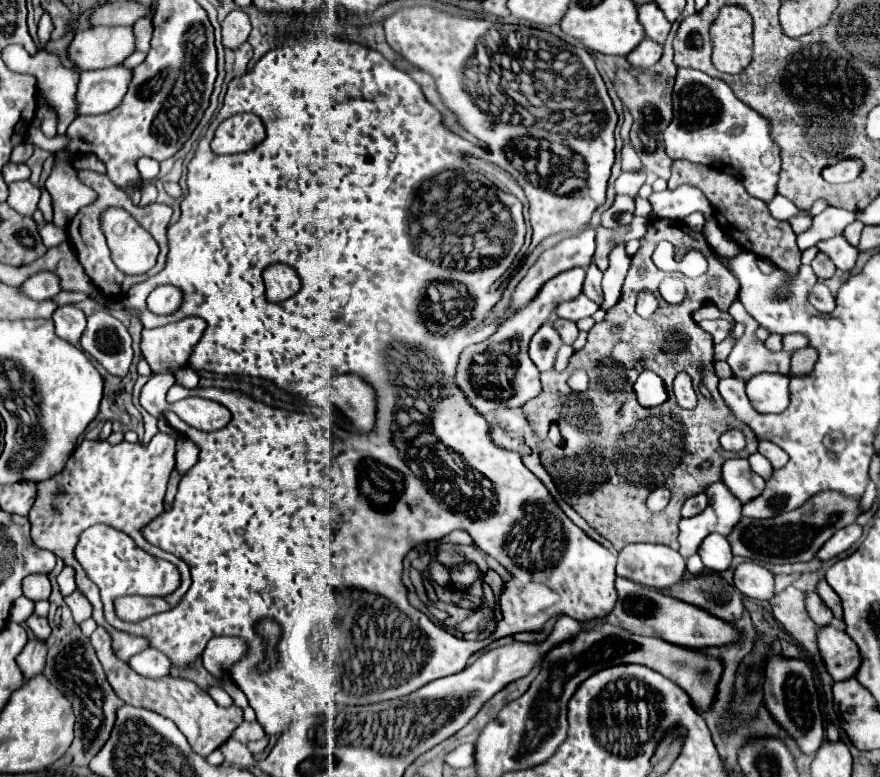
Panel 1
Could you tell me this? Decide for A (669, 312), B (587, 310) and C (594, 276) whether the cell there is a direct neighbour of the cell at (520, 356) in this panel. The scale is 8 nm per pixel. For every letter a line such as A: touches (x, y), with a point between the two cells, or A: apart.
A: touches (539, 392)
B: touches (566, 301)
C: touches (584, 279)

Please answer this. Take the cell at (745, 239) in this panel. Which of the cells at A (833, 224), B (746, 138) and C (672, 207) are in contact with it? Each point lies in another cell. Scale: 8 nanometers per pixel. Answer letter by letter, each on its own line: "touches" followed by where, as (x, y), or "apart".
A: touches (797, 245)
B: touches (724, 172)
C: touches (700, 190)

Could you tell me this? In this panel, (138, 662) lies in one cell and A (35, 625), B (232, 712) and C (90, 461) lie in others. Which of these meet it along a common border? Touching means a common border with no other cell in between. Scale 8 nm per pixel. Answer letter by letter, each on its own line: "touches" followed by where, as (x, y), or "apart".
A: apart
B: touches (144, 675)
C: touches (138, 653)

